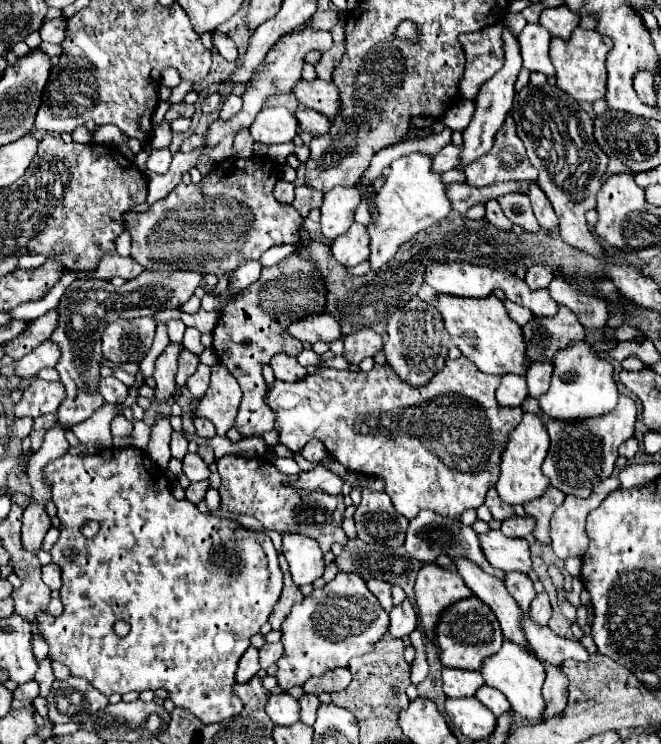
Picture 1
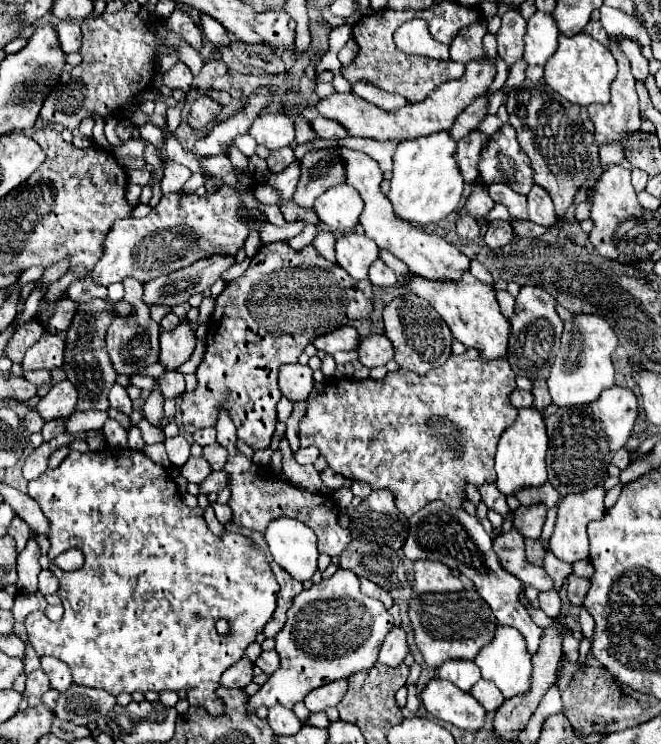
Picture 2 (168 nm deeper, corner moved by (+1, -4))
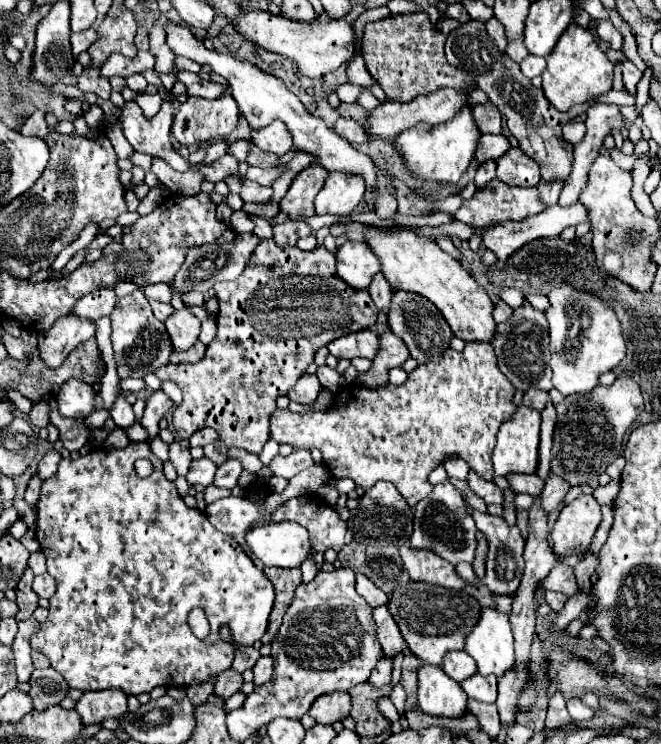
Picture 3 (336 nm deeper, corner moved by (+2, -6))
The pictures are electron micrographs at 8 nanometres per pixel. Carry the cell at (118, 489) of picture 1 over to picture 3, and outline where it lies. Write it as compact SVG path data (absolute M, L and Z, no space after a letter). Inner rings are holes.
M138 441L138 443L128 443L128 447L124 449L114 449L114 447L100 447L100 449L92 449L88 455L84 457L76 457L76 459L62 459L58 465L58 471L46 479L42 483L42 493L40 493L40 501L36 505L36 513L38 513L38 521L36 521L36 539L42 547L42 553L46 555L46 565L48 565L48 573L56 579L56 595L50 599L50 615L48 619L42 623L40 631L30 639L32 647L40 653L44 653L50 659L50 665L64 675L64 679L68 681L68 685L72 689L80 689L80 691L102 691L102 689L110 689L110 687L120 687L122 691L126 691L128 695L140 695L140 693L150 693L154 687L184 687L190 685L192 681L200 681L206 683L210 677L220 675L224 669L230 669L232 659L234 659L234 647L248 647L252 643L256 643L258 639L262 639L266 625L268 625L268 615L272 611L272 603L274 603L274 587L272 583L264 577L264 573L250 561L250 557L242 551L242 547L234 541L234 537L220 533L206 517L206 513L198 511L198 509L190 509L184 499L178 495L174 483L170 483L164 477L162 471L162 461L152 453L148 441ZM136 459L150 459L154 465L154 471L150 477L140 479L134 471L134 461ZM194 607L202 607L208 621L210 621L210 637L206 641L200 641L194 637L194 633L188 627L188 613ZM228 625L230 629L230 639L222 639L220 637L220 629Z

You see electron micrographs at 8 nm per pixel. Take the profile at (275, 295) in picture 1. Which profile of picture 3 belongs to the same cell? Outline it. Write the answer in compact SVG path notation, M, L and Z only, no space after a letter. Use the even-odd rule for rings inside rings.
M274 239L260 241L244 273L236 281L216 283L214 291L220 301L218 337L208 345L206 357L198 363L168 363L156 371L156 377L174 381L184 395L184 401L172 413L174 431L182 441L190 439L198 429L212 427L226 447L260 453L270 439L270 415L276 409L276 397L290 391L322 345L372 327L378 319L378 309L366 289L352 289L336 275L336 259L326 247L300 251L298 247L278 247Z

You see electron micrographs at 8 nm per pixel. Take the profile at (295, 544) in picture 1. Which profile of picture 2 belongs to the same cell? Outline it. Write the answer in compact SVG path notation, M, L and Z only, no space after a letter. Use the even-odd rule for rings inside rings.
M281 517L269 523L265 541L273 559L297 581L309 581L317 571L317 537L301 521Z

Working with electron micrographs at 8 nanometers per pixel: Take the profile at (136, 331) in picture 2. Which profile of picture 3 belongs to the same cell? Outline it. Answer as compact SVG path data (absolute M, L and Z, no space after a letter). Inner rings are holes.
M134 291L116 303L116 313L110 315L112 319L112 343L118 363L118 375L126 377L146 377L154 373L158 367L166 365L172 355L172 343L168 339L168 331L162 321L158 321L152 313L150 303L146 301L144 291Z

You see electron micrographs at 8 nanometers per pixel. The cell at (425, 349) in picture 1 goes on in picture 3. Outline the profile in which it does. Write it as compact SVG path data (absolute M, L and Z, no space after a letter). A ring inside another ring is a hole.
M394 291L392 305L388 311L388 325L408 345L412 359L418 359L420 363L440 361L444 351L448 351L450 347L452 329L448 327L442 313L434 307L434 303L430 303L422 295L416 295L410 291Z

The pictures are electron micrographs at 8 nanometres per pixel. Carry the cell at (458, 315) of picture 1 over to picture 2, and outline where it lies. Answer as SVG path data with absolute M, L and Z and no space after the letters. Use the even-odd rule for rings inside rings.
M465 273L461 281L425 281L423 277L411 277L407 289L417 297L423 297L433 305L441 319L449 325L453 337L465 347L477 349L481 361L493 361L497 357L507 357L509 349L509 321L501 315L499 303L495 299L495 289Z

